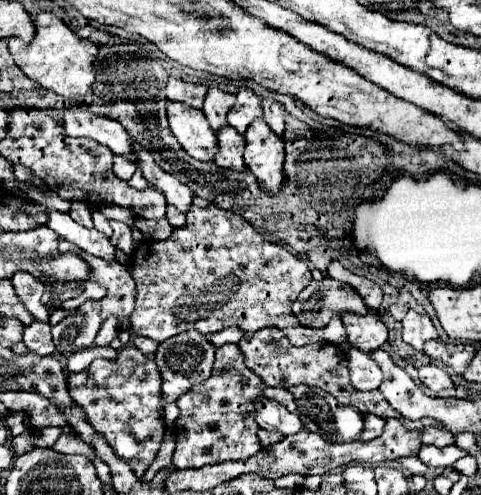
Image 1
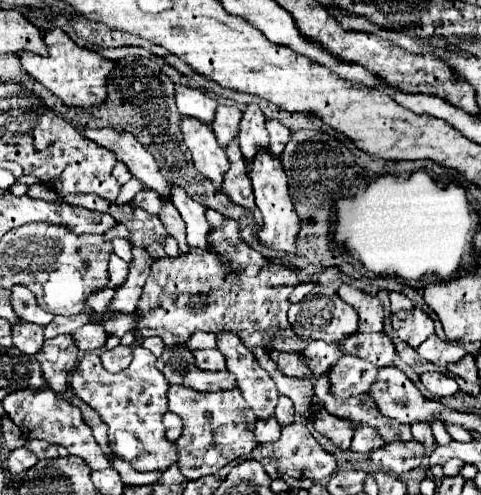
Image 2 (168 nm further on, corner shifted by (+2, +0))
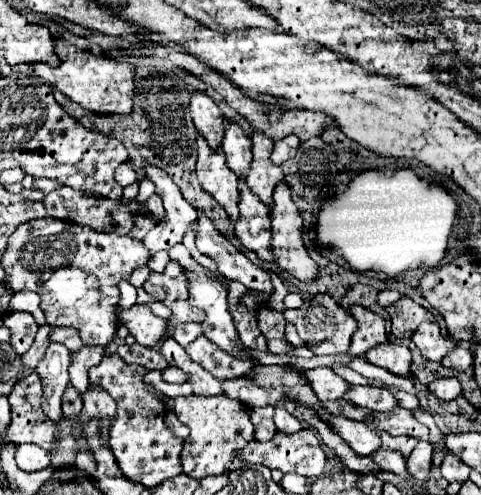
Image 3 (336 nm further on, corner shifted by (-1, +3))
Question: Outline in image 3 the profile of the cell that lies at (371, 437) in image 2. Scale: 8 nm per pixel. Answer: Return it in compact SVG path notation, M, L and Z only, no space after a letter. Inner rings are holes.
M378 448L370 460L374 460L380 468L384 470L390 470L390 472L396 472L398 476L402 478L410 478L406 474L406 468L404 468L404 456L400 452L394 452L394 450L388 450L388 448Z

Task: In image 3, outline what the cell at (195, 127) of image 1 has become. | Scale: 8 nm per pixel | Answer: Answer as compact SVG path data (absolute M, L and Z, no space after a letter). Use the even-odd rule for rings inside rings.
M198 134L198 162L196 162L196 174L200 180L200 186L212 194L218 204L222 204L228 210L228 216L232 220L238 220L238 178L236 174L224 164L224 152L218 146L212 150L202 134Z

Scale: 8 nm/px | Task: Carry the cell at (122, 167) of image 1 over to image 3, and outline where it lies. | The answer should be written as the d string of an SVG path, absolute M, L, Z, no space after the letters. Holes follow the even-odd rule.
M124 162L124 164L120 164L118 168L116 168L116 182L120 184L120 186L128 186L128 184L132 184L132 182L136 182L138 180L138 174L134 172L134 168L128 164L128 162Z

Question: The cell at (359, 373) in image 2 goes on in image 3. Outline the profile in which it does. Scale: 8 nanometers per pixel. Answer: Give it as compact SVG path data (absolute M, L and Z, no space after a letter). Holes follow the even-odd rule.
M314 368L306 372L314 394L326 402L326 400L338 400L344 398L344 394L352 388L350 382L346 382L342 376L338 376L332 368Z

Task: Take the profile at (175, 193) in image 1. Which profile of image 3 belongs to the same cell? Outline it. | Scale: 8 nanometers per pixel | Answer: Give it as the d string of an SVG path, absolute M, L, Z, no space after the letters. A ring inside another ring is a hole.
M198 210L198 228L196 228L196 248L210 256L218 272L222 272L228 280L238 280L246 288L260 290L272 294L274 288L270 284L270 276L258 268L254 262L250 262L224 234L220 234L214 226L214 222Z

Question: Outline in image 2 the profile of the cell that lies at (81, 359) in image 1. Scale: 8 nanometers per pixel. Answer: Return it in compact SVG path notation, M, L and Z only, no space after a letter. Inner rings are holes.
M119 345L115 349L104 350L100 355L103 367L110 373L117 373L117 371L123 371L125 367L129 367L131 357L133 357L133 349L123 347L123 345Z

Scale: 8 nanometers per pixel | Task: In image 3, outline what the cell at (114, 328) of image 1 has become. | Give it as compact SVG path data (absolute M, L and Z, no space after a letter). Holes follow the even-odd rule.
M72 326L52 330L50 340L52 340L52 342L60 342L60 344L64 344L64 346L66 346L68 350L72 350L72 352L78 352L78 350L84 346L84 342L80 340L76 328L72 328Z

